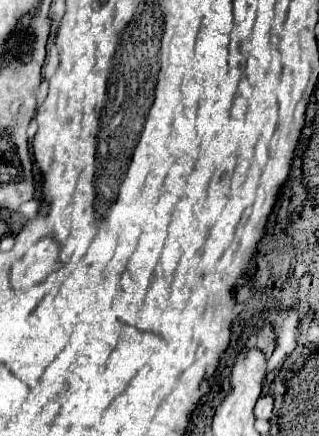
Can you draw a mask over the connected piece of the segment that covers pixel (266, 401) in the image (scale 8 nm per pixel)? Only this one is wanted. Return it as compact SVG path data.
M267 394L267 396L259 398L259 402L255 404L255 416L269 420L271 414L273 414L273 396Z

